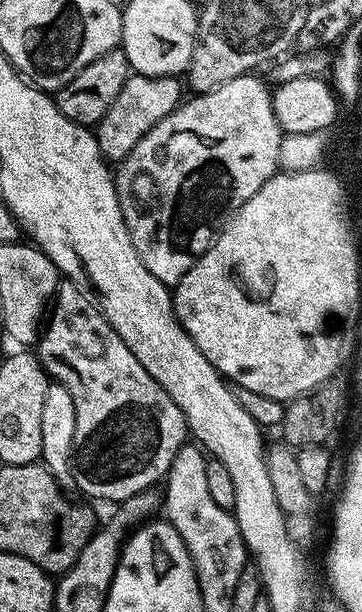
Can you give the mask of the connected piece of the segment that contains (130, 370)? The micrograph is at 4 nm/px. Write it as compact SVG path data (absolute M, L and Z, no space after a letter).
M69 279L63 280L59 284L58 292L54 294L53 302L48 310L48 320L36 342L36 356L42 368L46 370L47 378L53 379L55 382L62 383L67 380L65 378L66 365L74 372L70 381L65 382L65 387L72 395L72 403L76 407L76 435L74 436L74 450L70 456L70 473L72 478L74 477L75 483L88 496L99 497L102 501L114 501L113 503L121 503L140 491L157 486L157 481L159 484L170 470L170 464L176 451L187 440L188 430L184 415L180 411L180 407L176 407L176 403L172 403L168 391L164 391L164 387L160 387L160 383L156 383L156 379L152 379L152 375L148 375L148 371L144 371L140 359L136 359L136 355L132 355L132 351L128 351L124 339L120 339L120 335L116 335L116 331L108 323L108 319L98 310L97 304L87 296L80 286Z

